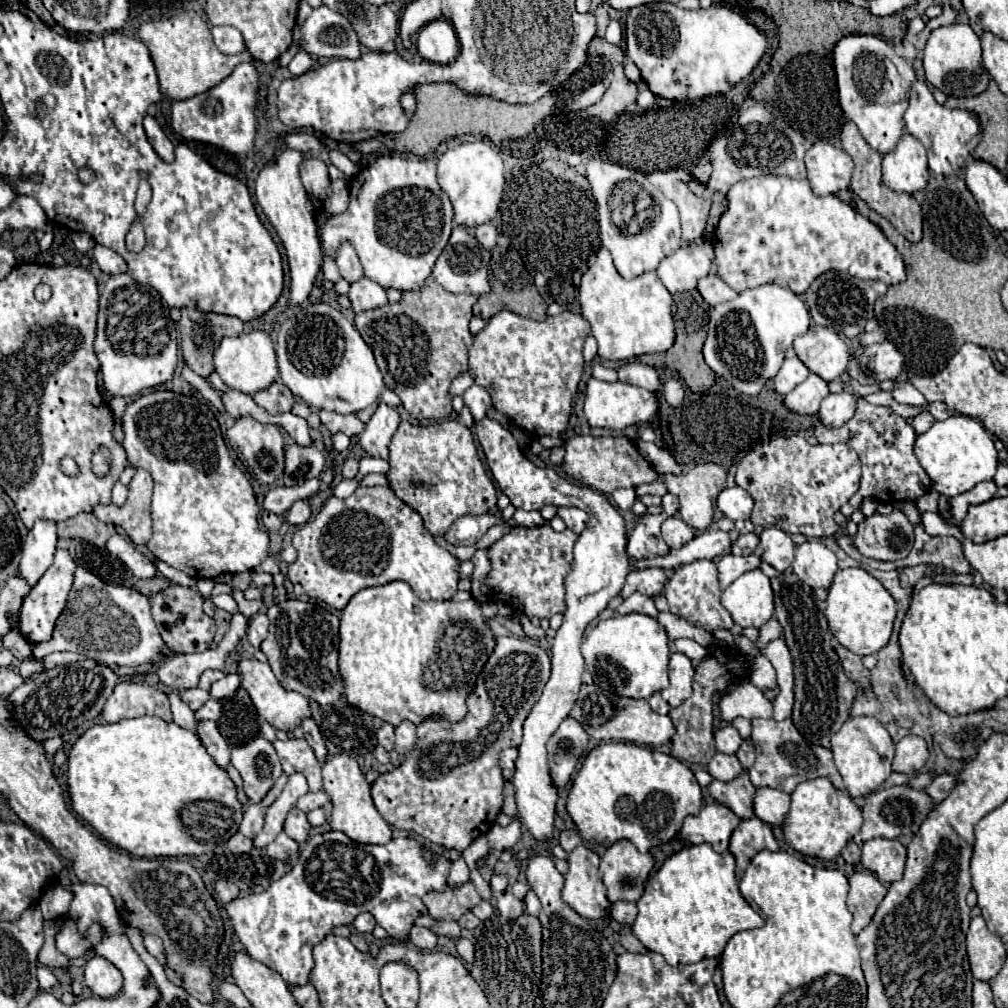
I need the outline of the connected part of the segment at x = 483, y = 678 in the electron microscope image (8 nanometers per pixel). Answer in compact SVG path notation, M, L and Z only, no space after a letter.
M506 636L496 638L494 654L490 654L484 670L478 676L474 690L468 694L468 714L462 722L446 722L444 718L438 720L424 720L418 724L418 742L414 750L410 750L404 762L380 774L372 782L372 800L376 810L382 818L398 830L408 830L424 836L432 844L454 848L458 852L466 850L470 842L490 830L496 822L496 816L502 808L502 770L498 766L498 754L504 748L518 746L522 740L522 722L526 720L528 712L536 704L550 678L550 656L534 642Z

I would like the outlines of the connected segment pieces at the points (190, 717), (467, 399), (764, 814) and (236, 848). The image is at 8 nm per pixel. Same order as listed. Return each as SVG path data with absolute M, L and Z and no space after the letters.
M168 692L168 700L170 700L170 706L172 706L172 714L174 714L174 722L186 730L192 730L196 732L198 728L198 720L194 718L194 712L182 702L180 694L178 692Z
M476 384L470 386L470 388L464 392L462 400L464 400L464 404L470 408L476 424L486 416L486 410L492 406L492 400L490 400L488 390L482 388L482 386L476 386Z
M758 788L754 794L754 814L766 824L780 828L784 814L790 808L790 794L776 788Z
M236 832L236 834L226 842L226 848L228 848L230 852L234 852L234 854L246 854L246 852L252 850L252 840L246 838L244 834Z

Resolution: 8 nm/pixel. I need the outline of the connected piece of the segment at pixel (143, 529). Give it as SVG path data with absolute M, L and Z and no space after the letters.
M136 470L128 484L128 498L124 506L96 506L94 514L98 520L108 520L124 528L134 544L146 544L152 536L150 504L152 497L152 476L146 470Z

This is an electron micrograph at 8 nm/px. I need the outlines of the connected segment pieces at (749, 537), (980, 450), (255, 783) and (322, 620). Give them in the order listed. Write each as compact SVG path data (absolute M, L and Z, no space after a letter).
M742 534L736 544L742 548L742 554L752 554L758 546L758 536L756 534Z
M956 414L936 422L928 432L916 438L914 452L920 466L930 476L934 490L948 498L964 494L978 482L992 480L996 474L998 452L994 448L994 440L990 438L990 432L970 416Z
M262 736L254 738L246 746L232 750L232 766L240 772L244 780L244 792L250 802L258 804L266 792L276 782L278 774L278 754L274 746Z
M286 600L286 602L274 604L268 610L268 618L270 618L270 636L262 642L262 652L268 656L268 664L272 666L282 686L304 694L310 702L318 702L320 706L326 706L338 700L344 688L338 672L338 616L312 602Z

